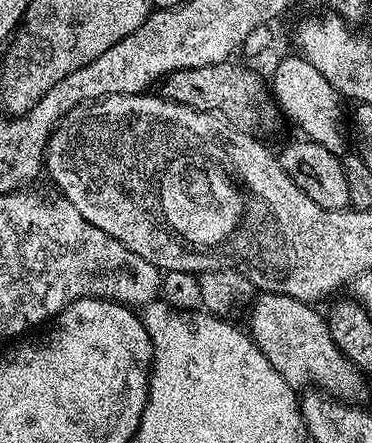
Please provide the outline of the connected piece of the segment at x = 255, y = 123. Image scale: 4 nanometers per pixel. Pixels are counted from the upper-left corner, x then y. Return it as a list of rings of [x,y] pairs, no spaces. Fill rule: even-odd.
[[[229,60],[206,64],[202,68],[179,70],[159,83],[159,93],[171,98],[173,102],[195,110],[211,110],[238,130],[265,136],[264,134],[270,133],[280,120],[282,122],[280,107],[276,105],[269,83],[265,79],[263,82],[250,67],[235,66],[234,63],[235,61]]]

